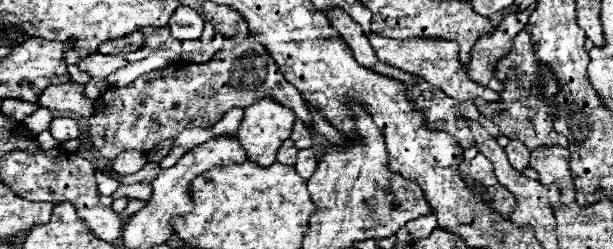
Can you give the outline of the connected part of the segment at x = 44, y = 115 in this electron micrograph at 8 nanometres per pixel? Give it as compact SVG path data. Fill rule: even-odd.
M38 108L32 116L28 116L28 118L24 120L24 126L32 132L32 136L38 136L42 130L48 130L52 118L54 118L54 114L52 114L50 110Z

